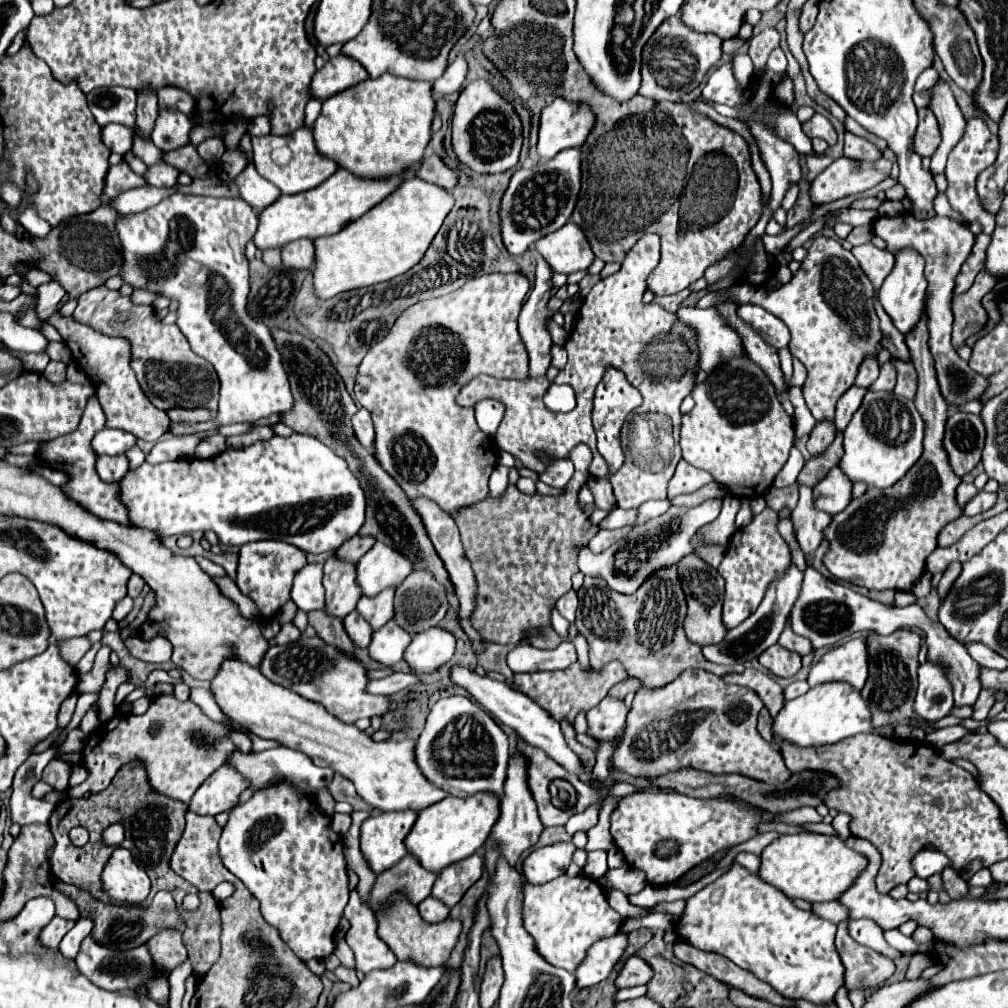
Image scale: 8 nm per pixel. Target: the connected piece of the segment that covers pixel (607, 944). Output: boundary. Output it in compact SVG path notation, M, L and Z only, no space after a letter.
M623 931L611 935L603 941L595 941L587 949L587 955L581 961L581 965L575 969L577 989L587 989L587 987L593 987L593 985L601 983L603 979L607 979L611 969L615 967L615 963L621 959L625 947L627 947L627 933L623 933Z

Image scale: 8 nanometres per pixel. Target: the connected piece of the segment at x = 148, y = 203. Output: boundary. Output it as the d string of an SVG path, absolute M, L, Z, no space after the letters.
M143 185L139 189L131 189L127 193L121 193L117 199L111 201L111 207L123 215L141 213L145 209L155 207L157 203L161 203L163 199L167 199L173 193L177 193L177 189L155 189L151 185Z

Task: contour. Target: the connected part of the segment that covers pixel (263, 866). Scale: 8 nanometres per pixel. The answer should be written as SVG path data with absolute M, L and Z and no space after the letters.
M281 781L273 787L257 791L247 803L237 805L229 813L219 841L219 857L227 871L231 871L253 893L261 905L263 919L273 925L289 949L301 959L325 959L333 953L333 935L349 901L347 865L343 857L343 837L333 831L331 819L319 811L311 797Z

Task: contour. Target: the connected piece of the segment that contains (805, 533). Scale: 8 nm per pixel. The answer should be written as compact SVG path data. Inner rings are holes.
M805 486L799 488L798 504L792 511L791 518L803 553L815 551L823 541L823 529L831 523L831 515L815 509L811 488Z

